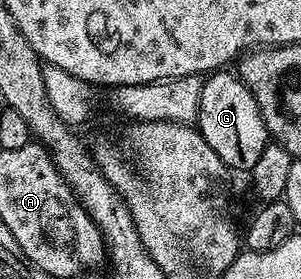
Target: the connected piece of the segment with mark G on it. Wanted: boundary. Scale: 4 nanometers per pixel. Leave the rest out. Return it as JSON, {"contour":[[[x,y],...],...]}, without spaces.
{"contour":[[[213,72],[205,78],[195,125],[207,140],[207,144],[215,148],[219,160],[223,160],[223,164],[233,172],[252,171],[265,143],[270,141],[263,116],[255,104],[255,96],[251,96],[249,89],[233,72]]]}

